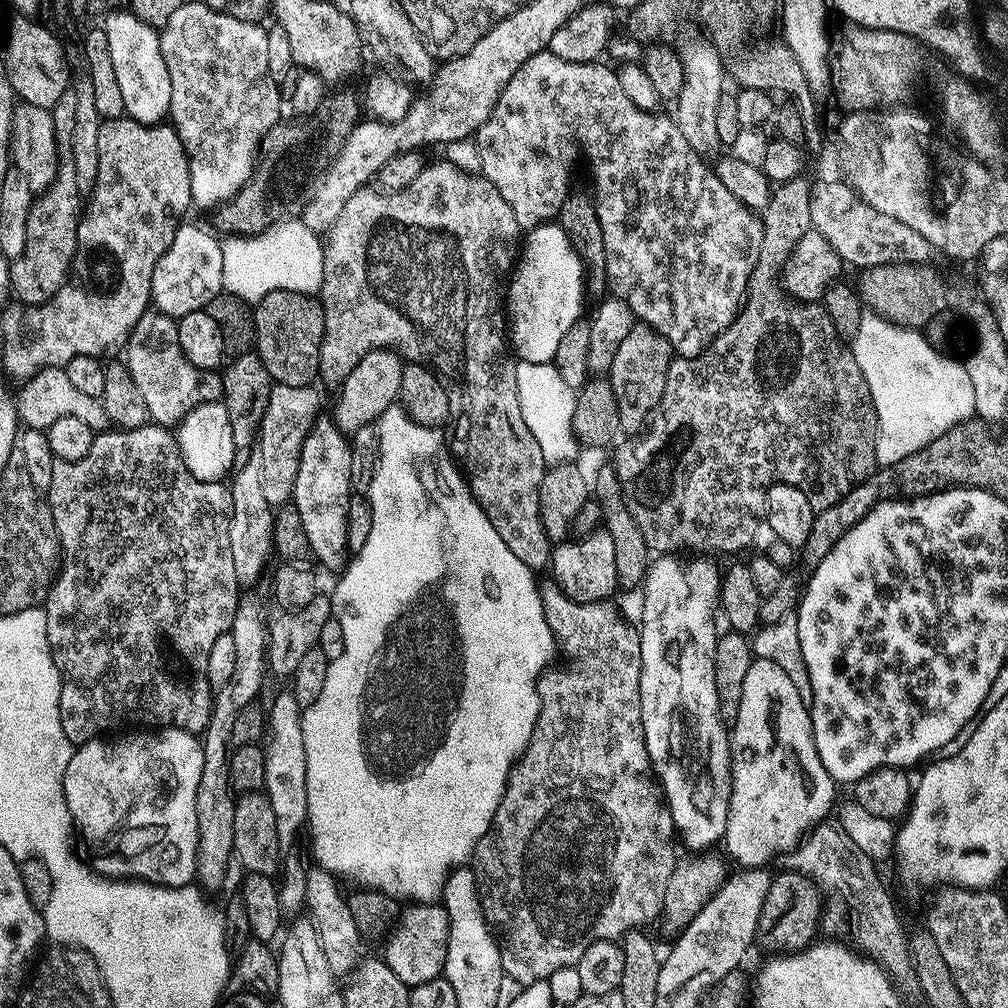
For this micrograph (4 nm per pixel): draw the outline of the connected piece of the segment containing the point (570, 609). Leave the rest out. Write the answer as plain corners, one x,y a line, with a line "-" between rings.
547,582
548,584
541,583
539,585
540,597
542,598
542,606
544,607
544,617
546,622
550,626
552,635
556,637
557,645
565,652
570,659
573,660
573,664
569,666
565,672
552,672
547,671
540,677
540,683
538,685
540,689
540,713
536,719
536,725
532,731
532,737
530,742
526,746
526,750
520,756
519,760
513,765
512,773
508,776
508,785
506,790
502,794
500,799
500,805
498,810
494,814
492,824
486,830
486,834
478,842
476,851
474,853
474,871
476,873
476,893
480,896
480,905
484,911
484,921
488,923
488,927
491,928
493,936
496,938
496,943
500,945
500,965
504,971
504,975
510,978
517,979
523,985
532,983
538,983
540,981
547,981
550,974
554,974
554,970
562,970
563,968
571,968
575,966
582,958
582,954
586,951
591,944
598,942
599,940
614,940
619,941
623,937
624,933
631,932
633,930
643,929
644,924
648,924
657,915
658,917
664,911
664,899
666,898
666,886
670,882
670,874
674,874
676,865
678,863
678,855
676,856
676,848
672,845
674,841
674,829
672,827
672,815
670,810
666,807
665,801
662,799
662,789
653,773
652,763
648,757
648,751
646,750
646,742
644,741
644,731
642,730
642,710
640,709
640,667
642,666
642,650
640,649
640,634
635,627
632,628
626,621
620,617
618,609
612,605
612,602
601,602
598,604
582,604
580,602
574,602
566,593
560,589
554,582

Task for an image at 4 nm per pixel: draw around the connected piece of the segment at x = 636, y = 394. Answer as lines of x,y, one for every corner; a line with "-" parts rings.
633,323
630,334
626,334
614,362
609,366
606,379
611,382
614,398
618,398
618,418
621,433
635,431
643,420
644,413
656,403
657,396
664,387
664,371
669,370
674,359
672,344
658,330
648,324

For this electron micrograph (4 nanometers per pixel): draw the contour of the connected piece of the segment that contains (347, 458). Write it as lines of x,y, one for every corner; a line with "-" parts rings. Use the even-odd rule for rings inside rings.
317,415
312,427
302,442
298,458
298,476
294,478
294,490
290,503
298,510
298,518
302,518
302,526
306,530
306,538
310,538
310,550
317,561
321,560
328,568
343,569
346,564
346,518
348,517
348,501
354,492
351,472
351,446
349,437
340,431
331,415

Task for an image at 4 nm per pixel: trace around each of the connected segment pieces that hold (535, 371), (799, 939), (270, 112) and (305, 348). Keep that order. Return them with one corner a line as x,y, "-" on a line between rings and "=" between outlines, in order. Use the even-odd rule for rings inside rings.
525,360
519,361
516,364
516,381
520,391
522,418
530,434
534,434
538,446
542,446
545,461
552,466
575,461
578,441
572,423
576,409
576,392
566,386
566,382
562,382
562,374
558,374
555,363
535,364
=
791,870
777,871
772,878
772,885
762,902
762,914
758,929
761,937
765,936
776,950
799,950
817,939
816,931
822,928
824,914
824,894
820,885
809,876
=
186,2
170,14
170,22
159,29
162,58
170,70
170,122
180,136
190,170
192,203
198,209
231,201
244,188
260,149
260,139
280,123
281,89
268,72
267,31
259,23
239,20
225,12
215,12
203,2
=
267,291
261,300
255,301
252,308
252,321
256,335
254,351
259,356
262,366
266,366
269,376
275,383
307,388
313,383
312,379
317,379
320,376
320,347
324,337
324,309
315,299
301,296
298,292

